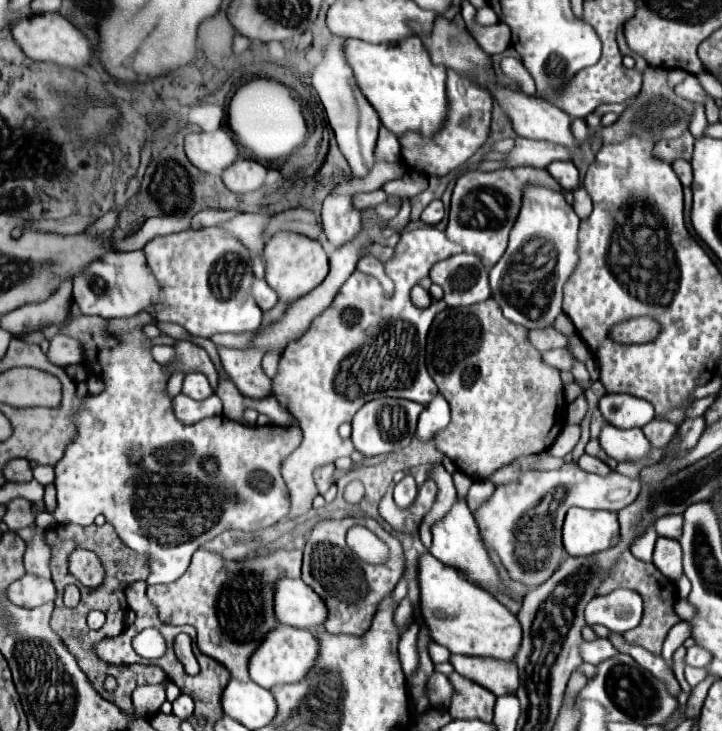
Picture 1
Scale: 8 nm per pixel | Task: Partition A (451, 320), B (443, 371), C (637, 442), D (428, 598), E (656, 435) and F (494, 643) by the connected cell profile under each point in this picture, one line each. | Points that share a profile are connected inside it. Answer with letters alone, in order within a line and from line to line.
A B
C
D F
E

